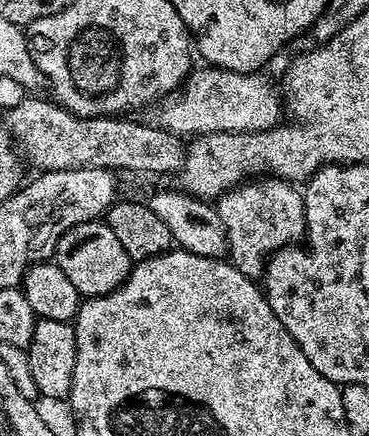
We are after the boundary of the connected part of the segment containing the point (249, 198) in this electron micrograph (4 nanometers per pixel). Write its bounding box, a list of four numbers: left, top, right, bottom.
[216,176,306,280]

